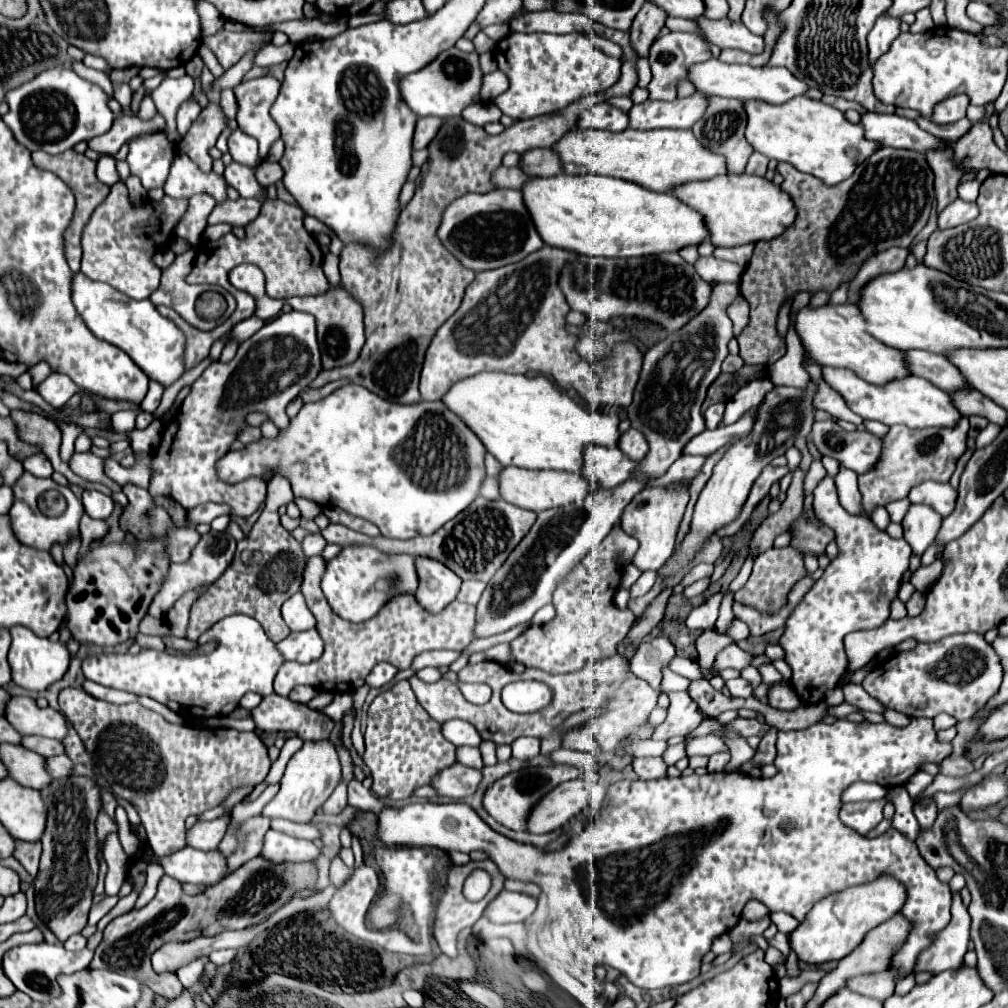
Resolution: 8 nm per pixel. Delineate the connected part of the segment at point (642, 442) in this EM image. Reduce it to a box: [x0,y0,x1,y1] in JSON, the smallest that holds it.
[620,429,648,459]

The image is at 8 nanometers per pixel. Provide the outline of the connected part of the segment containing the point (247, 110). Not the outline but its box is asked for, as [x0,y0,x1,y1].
[234,77,280,161]

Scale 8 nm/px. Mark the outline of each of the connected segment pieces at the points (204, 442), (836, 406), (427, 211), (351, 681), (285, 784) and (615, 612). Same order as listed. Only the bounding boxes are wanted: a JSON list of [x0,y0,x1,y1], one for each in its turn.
[[148,311,322,517],[802,361,862,425],[308,61,638,403],[274,557,474,697],[262,741,340,823],[510,531,638,673]]

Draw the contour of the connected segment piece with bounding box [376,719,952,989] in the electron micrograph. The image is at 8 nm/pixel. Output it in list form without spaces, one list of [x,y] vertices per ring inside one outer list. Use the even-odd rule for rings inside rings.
[[[912,719],[912,723],[908,725],[908,727],[904,727],[904,729],[900,729],[900,727],[894,727],[894,725],[890,725],[890,723],[868,723],[868,721],[864,721],[864,723],[852,723],[852,721],[836,721],[836,723],[832,723],[832,725],[812,725],[812,727],[808,727],[808,729],[804,729],[804,731],[778,731],[778,757],[776,757],[776,761],[774,761],[774,765],[778,767],[778,773],[774,775],[774,777],[770,777],[770,779],[764,779],[764,777],[752,777],[752,775],[744,775],[744,773],[706,773],[706,775],[690,775],[690,777],[662,777],[662,779],[654,779],[654,781],[640,781],[640,779],[636,779],[636,781],[618,781],[618,783],[614,783],[614,785],[610,785],[610,791],[608,791],[608,807],[604,809],[604,815],[600,815],[600,819],[596,819],[596,821],[592,821],[580,835],[574,835],[572,837],[572,841],[568,843],[568,847],[564,847],[562,851],[558,851],[558,853],[544,853],[544,851],[540,851],[540,849],[536,849],[536,847],[532,847],[532,845],[524,845],[524,843],[516,843],[516,841],[512,841],[512,839],[508,839],[508,837],[504,837],[504,835],[500,835],[500,833],[496,833],[494,829],[490,829],[480,817],[478,817],[478,813],[470,807],[470,805],[466,805],[466,803],[412,803],[412,805],[406,805],[406,807],[402,807],[402,809],[396,809],[396,807],[386,807],[380,815],[378,815],[378,839],[384,843],[384,845],[420,845],[420,847],[438,847],[438,849],[444,849],[444,851],[462,851],[462,853],[470,853],[470,851],[474,851],[474,849],[482,849],[482,851],[486,851],[488,855],[490,855],[490,859],[494,861],[494,863],[498,863],[498,867],[500,867],[500,871],[502,871],[502,875],[506,875],[506,877],[510,877],[510,879],[518,879],[518,881],[532,881],[532,883],[540,883],[540,887],[542,887],[542,891],[550,891],[550,877],[556,877],[558,875],[558,887],[560,889],[564,889],[566,887],[566,877],[574,877],[574,883],[578,885],[578,889],[580,889],[580,895],[586,899],[586,903],[588,903],[588,907],[592,905],[594,909],[590,911],[592,915],[594,915],[594,919],[592,919],[592,915],[590,915],[590,919],[586,919],[586,923],[584,925],[580,925],[582,927],[582,941],[586,943],[586,947],[588,947],[588,951],[590,951],[590,955],[594,957],[594,961],[598,963],[598,965],[608,965],[608,967],[614,967],[614,969],[618,969],[620,973],[624,973],[634,985],[638,985],[638,987],[642,987],[642,989],[662,989],[662,987],[674,987],[674,985],[680,985],[680,983],[686,983],[686,981],[692,981],[694,977],[698,977],[698,973],[700,973],[700,963],[702,963],[702,957],[710,951],[710,945],[712,945],[712,941],[716,939],[716,937],[720,937],[722,933],[726,933],[726,931],[730,931],[736,923],[741,919],[742,909],[744,909],[744,905],[750,901],[750,899],[756,899],[756,901],[762,901],[772,913],[774,911],[786,911],[788,915],[792,915],[794,919],[798,919],[798,921],[804,921],[804,917],[806,917],[806,913],[820,901],[820,899],[824,899],[824,897],[828,897],[828,895],[834,895],[834,893],[838,893],[838,891],[844,891],[846,887],[854,887],[854,885],[862,885],[862,883],[870,883],[872,879],[878,879],[878,877],[882,877],[882,875],[892,875],[894,879],[898,879],[902,885],[904,885],[904,889],[906,889],[906,903],[904,903],[904,907],[902,907],[902,911],[900,911],[900,915],[904,915],[910,923],[912,923],[912,931],[908,933],[908,939],[904,941],[904,945],[894,953],[894,957],[892,957],[892,961],[890,961],[890,969],[892,971],[896,971],[900,977],[898,977],[898,981],[902,979],[902,977],[906,977],[906,975],[910,975],[912,971],[914,971],[914,967],[916,967],[916,959],[918,959],[918,955],[920,955],[920,951],[924,951],[924,949],[928,949],[928,945],[930,945],[930,939],[934,937],[934,935],[938,935],[948,923],[950,923],[950,903],[952,903],[952,893],[950,893],[950,889],[948,889],[948,885],[946,883],[942,883],[942,881],[938,881],[938,877],[936,877],[936,871],[922,859],[922,855],[918,853],[918,847],[916,847],[916,843],[914,841],[910,841],[910,839],[906,839],[900,831],[896,831],[896,829],[890,829],[890,831],[886,831],[884,835],[878,835],[878,837],[874,837],[874,839],[868,839],[868,837],[864,837],[864,835],[860,835],[858,831],[852,831],[850,827],[846,827],[846,825],[842,825],[840,823],[840,817],[838,817],[838,811],[840,811],[842,806],[842,799],[841,794],[844,793],[844,789],[846,787],[850,787],[852,783],[856,783],[856,781],[874,781],[874,783],[880,783],[882,787],[896,787],[896,786],[903,786],[910,777],[908,775],[914,775],[916,771],[918,771],[918,767],[922,765],[922,763],[938,763],[938,761],[944,761],[948,755],[950,755],[950,751],[952,751],[952,747],[950,747],[950,743],[938,743],[936,741],[936,731],[934,731],[934,727],[932,727],[932,719]]]

